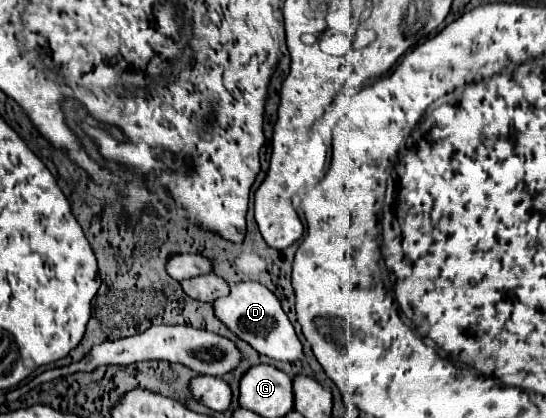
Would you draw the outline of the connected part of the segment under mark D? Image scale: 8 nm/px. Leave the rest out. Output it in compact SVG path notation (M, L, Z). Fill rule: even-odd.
M259 282L231 284L229 296L213 302L213 312L239 340L251 344L259 354L285 362L303 360L303 346L295 334L293 324L283 312L277 296L271 290L267 290L263 284Z

